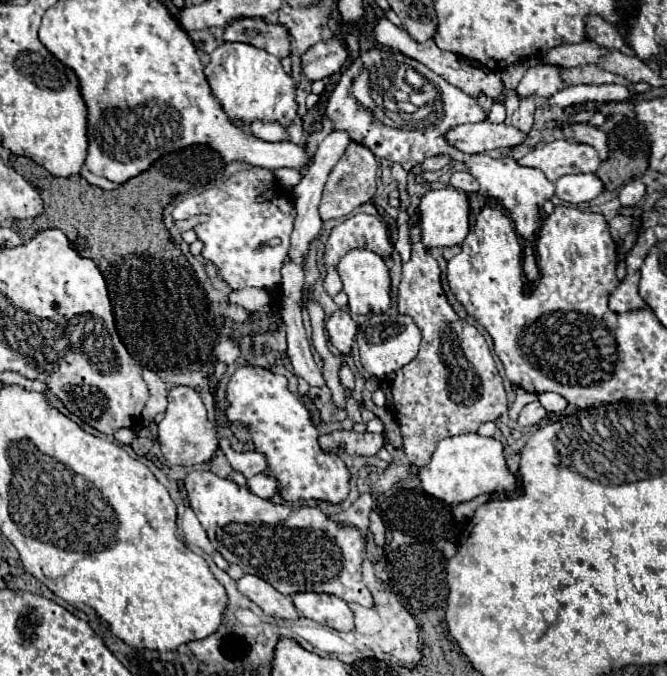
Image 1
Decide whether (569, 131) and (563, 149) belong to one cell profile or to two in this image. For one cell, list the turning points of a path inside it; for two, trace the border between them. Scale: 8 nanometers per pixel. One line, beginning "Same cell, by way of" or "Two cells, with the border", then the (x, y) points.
Two cells, with the border (565, 139), (593, 146), (599, 153), (602, 161)

